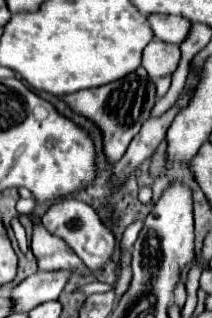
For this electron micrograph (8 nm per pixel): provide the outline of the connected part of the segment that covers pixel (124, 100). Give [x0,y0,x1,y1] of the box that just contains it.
[65,66,155,162]

